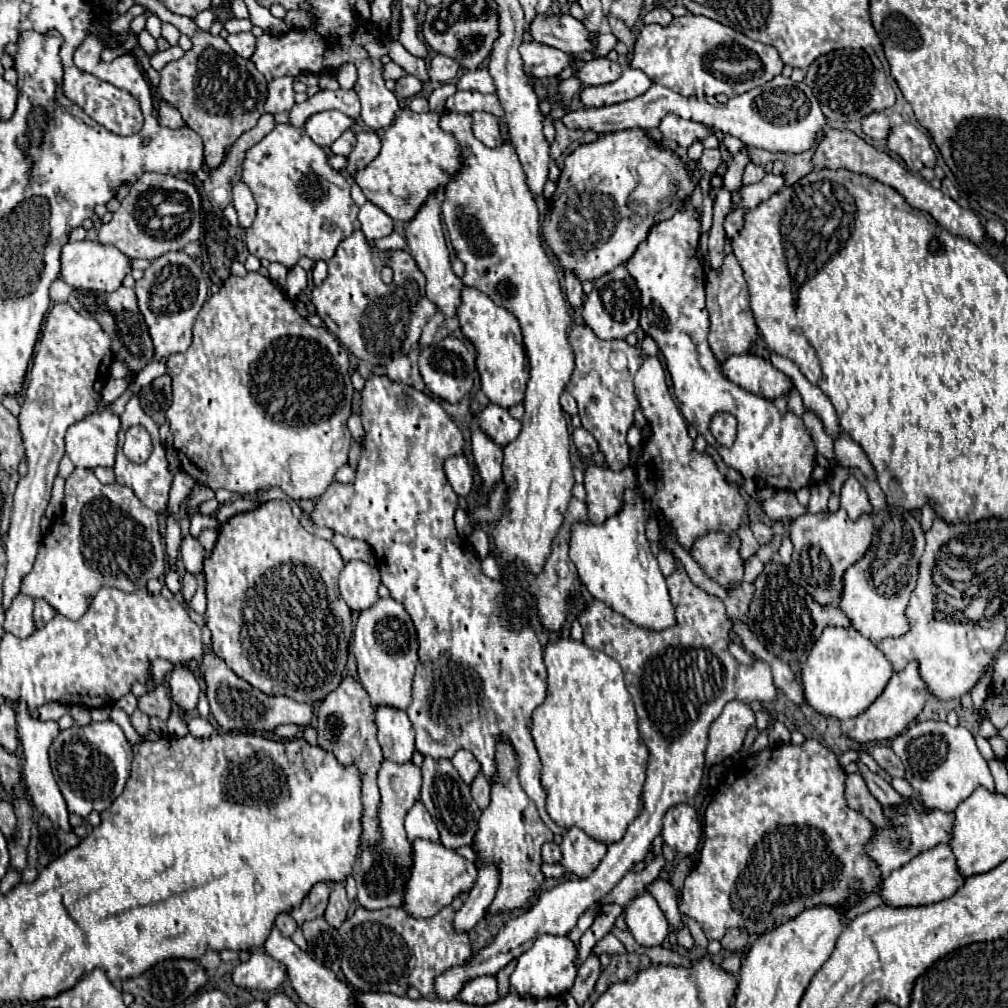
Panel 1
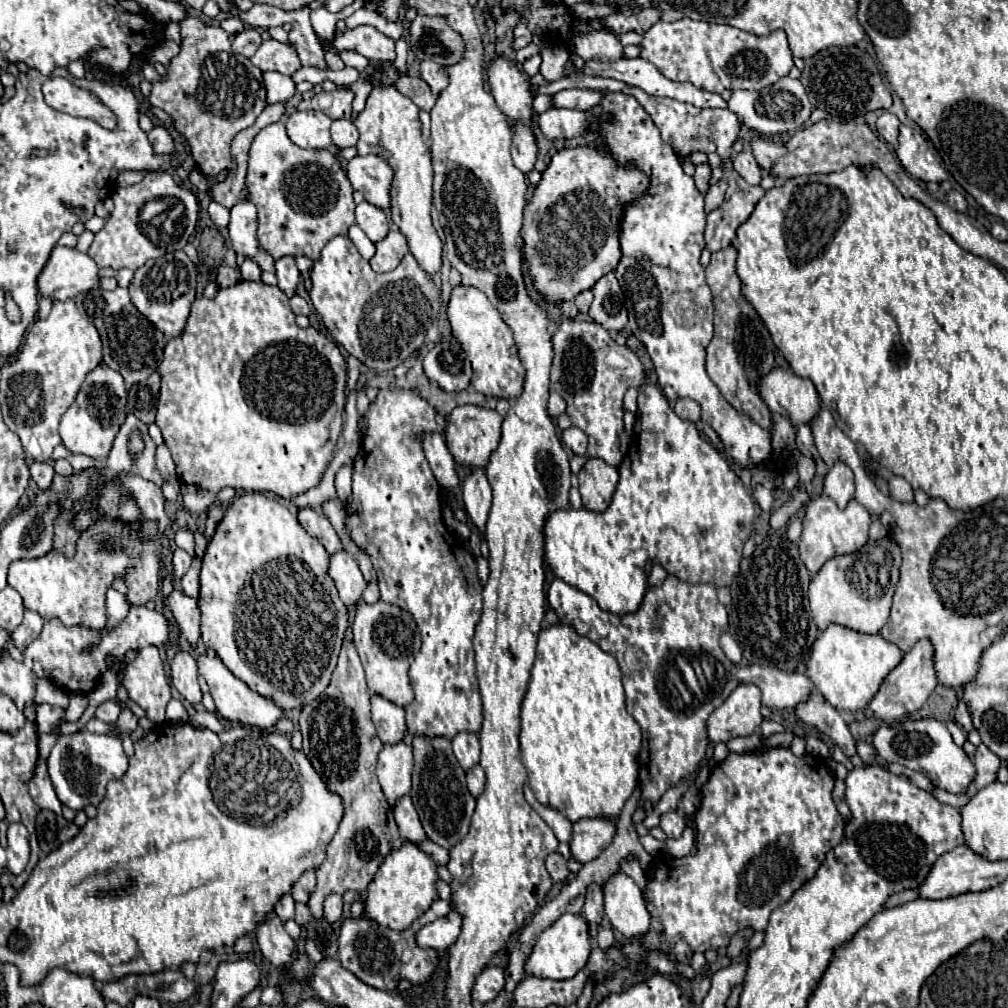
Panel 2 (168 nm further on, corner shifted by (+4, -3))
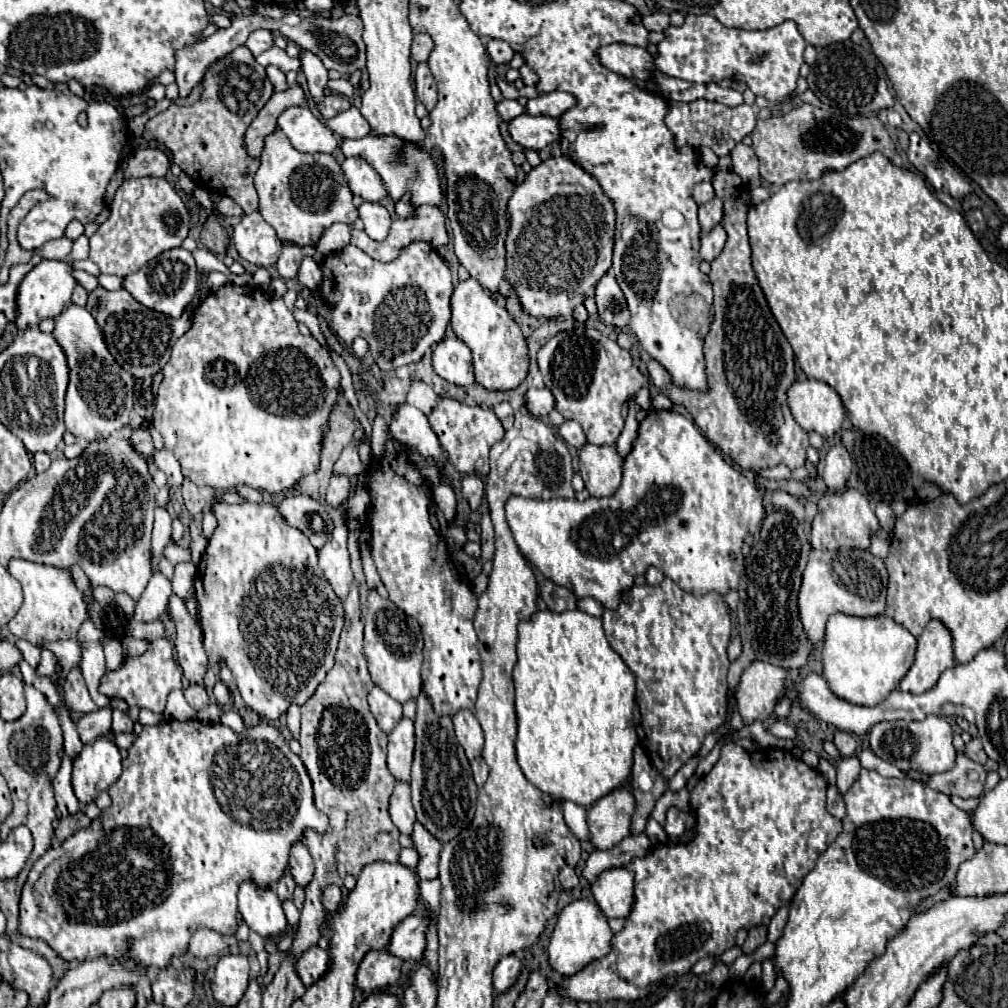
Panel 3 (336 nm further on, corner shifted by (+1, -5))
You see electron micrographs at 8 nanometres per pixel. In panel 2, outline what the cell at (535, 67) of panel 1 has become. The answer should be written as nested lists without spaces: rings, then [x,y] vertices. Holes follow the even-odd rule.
[[[618,59],[614,63],[600,63],[600,61],[586,61],[584,67],[576,67],[574,69],[576,73],[584,73],[584,75],[590,75],[590,77],[608,77],[608,79],[618,79],[618,81],[624,81],[628,85],[634,85],[634,87],[640,87],[644,89],[648,95],[656,95],[656,97],[670,97],[670,99],[676,99],[676,101],[684,101],[684,103],[692,103],[694,107],[726,107],[726,101],[718,95],[718,93],[706,93],[706,91],[700,91],[700,89],[694,89],[694,85],[686,85],[686,83],[674,83],[666,77],[662,77],[662,73],[658,73],[658,69],[654,65],[650,65],[650,61],[646,59]]]

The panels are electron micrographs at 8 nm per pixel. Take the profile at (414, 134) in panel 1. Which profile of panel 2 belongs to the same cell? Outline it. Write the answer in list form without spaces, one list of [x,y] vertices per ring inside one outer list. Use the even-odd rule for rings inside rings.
[[[380,155],[354,157],[346,163],[346,173],[354,189],[364,193],[364,199],[384,211],[390,209],[390,189],[394,169]]]

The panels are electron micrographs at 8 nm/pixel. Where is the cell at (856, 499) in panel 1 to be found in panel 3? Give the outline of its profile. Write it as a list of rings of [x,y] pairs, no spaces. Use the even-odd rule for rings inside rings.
[[[843,443],[829,447],[825,457],[825,469],[823,469],[823,481],[827,489],[833,493],[845,489],[845,481],[851,475],[851,467],[853,467],[853,461]]]

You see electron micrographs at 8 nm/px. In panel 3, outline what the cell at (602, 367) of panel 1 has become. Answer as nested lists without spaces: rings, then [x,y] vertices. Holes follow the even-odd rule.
[[[579,327],[557,333],[537,353],[537,365],[545,387],[555,397],[555,409],[565,417],[581,423],[587,441],[613,445],[623,431],[621,407],[629,395],[647,385],[647,377],[633,365],[631,353],[621,349],[597,329]]]

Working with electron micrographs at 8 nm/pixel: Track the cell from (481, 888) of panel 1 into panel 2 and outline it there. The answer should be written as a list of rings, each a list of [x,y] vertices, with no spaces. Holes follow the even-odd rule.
[[[452,909],[446,917],[440,917],[438,921],[424,925],[418,931],[416,941],[422,947],[432,947],[432,949],[444,951],[458,939],[460,929],[462,929],[462,915],[456,909]]]

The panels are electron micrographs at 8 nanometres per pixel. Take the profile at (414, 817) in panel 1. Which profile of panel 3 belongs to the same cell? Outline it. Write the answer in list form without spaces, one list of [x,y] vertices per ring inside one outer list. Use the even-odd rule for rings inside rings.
[[[405,781],[395,783],[395,789],[389,799],[389,815],[401,833],[411,835],[413,823],[415,823],[415,811],[413,811],[413,803],[411,803],[409,783],[405,783]]]

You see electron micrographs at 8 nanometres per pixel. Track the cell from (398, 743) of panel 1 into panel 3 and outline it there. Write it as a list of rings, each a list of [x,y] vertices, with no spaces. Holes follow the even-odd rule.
[[[373,687],[369,693],[369,707],[371,713],[375,715],[379,727],[389,733],[399,721],[401,721],[401,703],[395,701],[393,697],[389,697],[381,687]]]

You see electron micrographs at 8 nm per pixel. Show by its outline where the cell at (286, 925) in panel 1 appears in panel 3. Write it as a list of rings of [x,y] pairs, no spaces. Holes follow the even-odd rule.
[[[289,869],[283,873],[283,877],[275,883],[275,887],[277,887],[277,895],[279,895],[279,899],[281,901],[285,901],[285,899],[291,899],[293,897],[293,889],[295,889],[295,879],[293,879],[293,875],[289,873]]]

